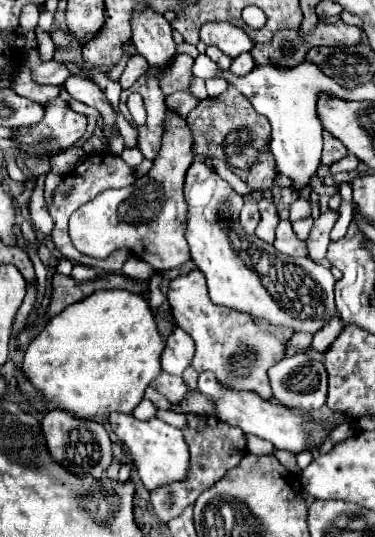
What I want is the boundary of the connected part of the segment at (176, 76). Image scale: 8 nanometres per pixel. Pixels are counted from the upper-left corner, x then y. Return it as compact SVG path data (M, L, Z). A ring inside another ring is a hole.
M176 55L168 67L154 69L154 77L158 79L164 95L172 95L178 89L188 89L192 79L192 63L194 59L190 55Z

